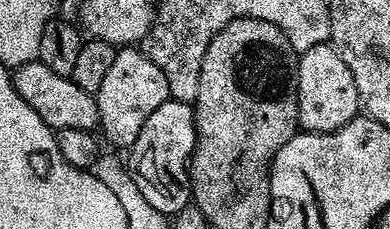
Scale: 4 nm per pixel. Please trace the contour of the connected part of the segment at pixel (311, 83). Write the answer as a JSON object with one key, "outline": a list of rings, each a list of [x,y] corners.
{"outline":[[[331,42],[314,45],[314,49],[303,52],[296,64],[296,100],[298,101],[298,123],[305,131],[330,133],[334,129],[342,129],[350,120],[361,114],[360,94],[358,85],[354,85],[354,73],[350,73],[350,65],[342,61]]]}

